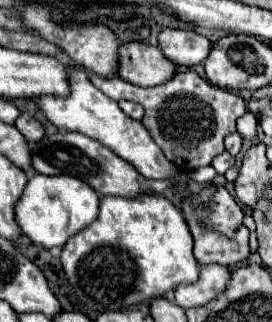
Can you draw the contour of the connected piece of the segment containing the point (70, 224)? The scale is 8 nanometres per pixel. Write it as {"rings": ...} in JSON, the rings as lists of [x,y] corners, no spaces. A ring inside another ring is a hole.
{"rings":[[[36,172],[30,176],[24,196],[16,204],[16,222],[34,244],[52,248],[64,246],[70,236],[92,224],[98,216],[98,210],[100,196],[88,188],[84,180],[76,180],[74,176],[44,176]]]}

